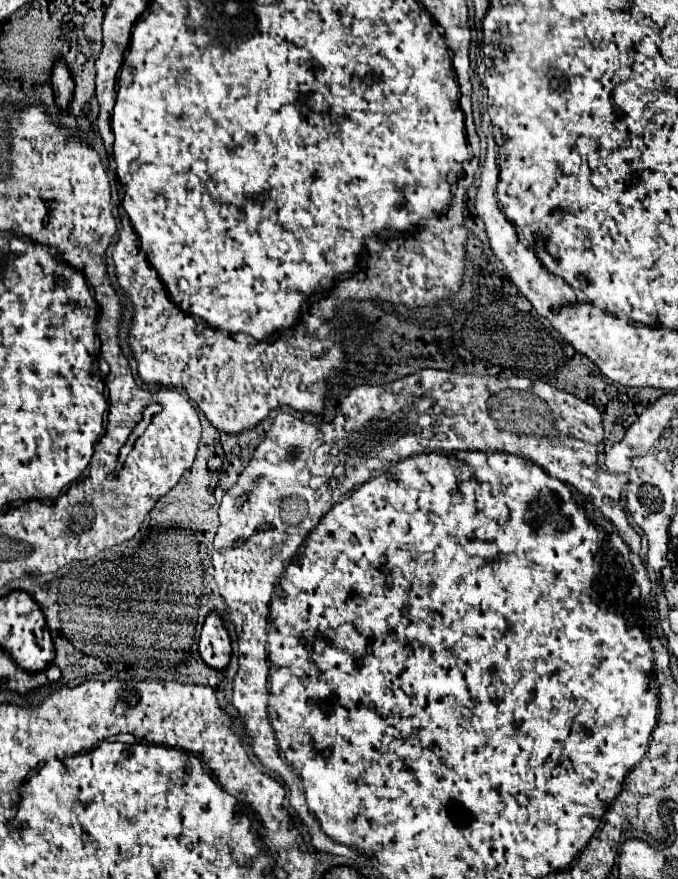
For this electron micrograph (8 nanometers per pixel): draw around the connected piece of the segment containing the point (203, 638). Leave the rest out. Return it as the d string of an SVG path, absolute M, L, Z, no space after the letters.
M212 612L206 618L202 634L200 634L200 656L210 668L224 670L230 662L230 654L232 654L230 636L226 628L222 626L220 614Z

